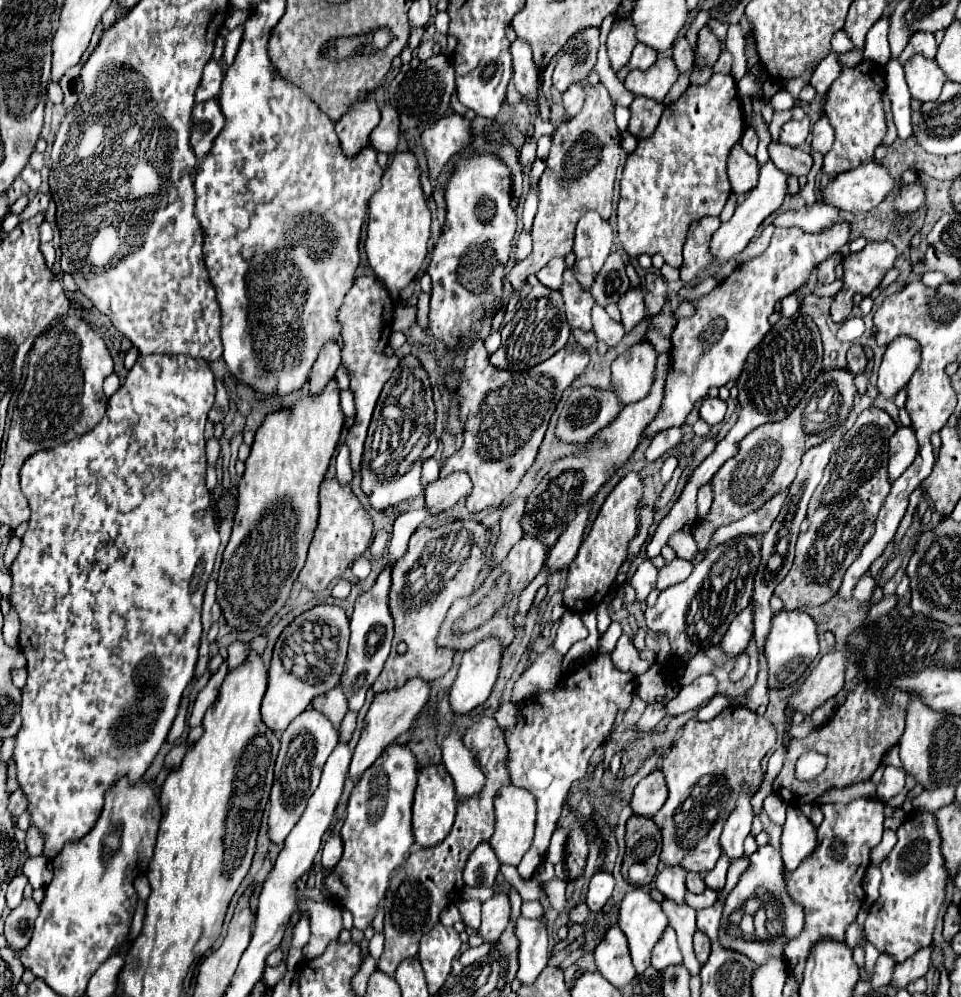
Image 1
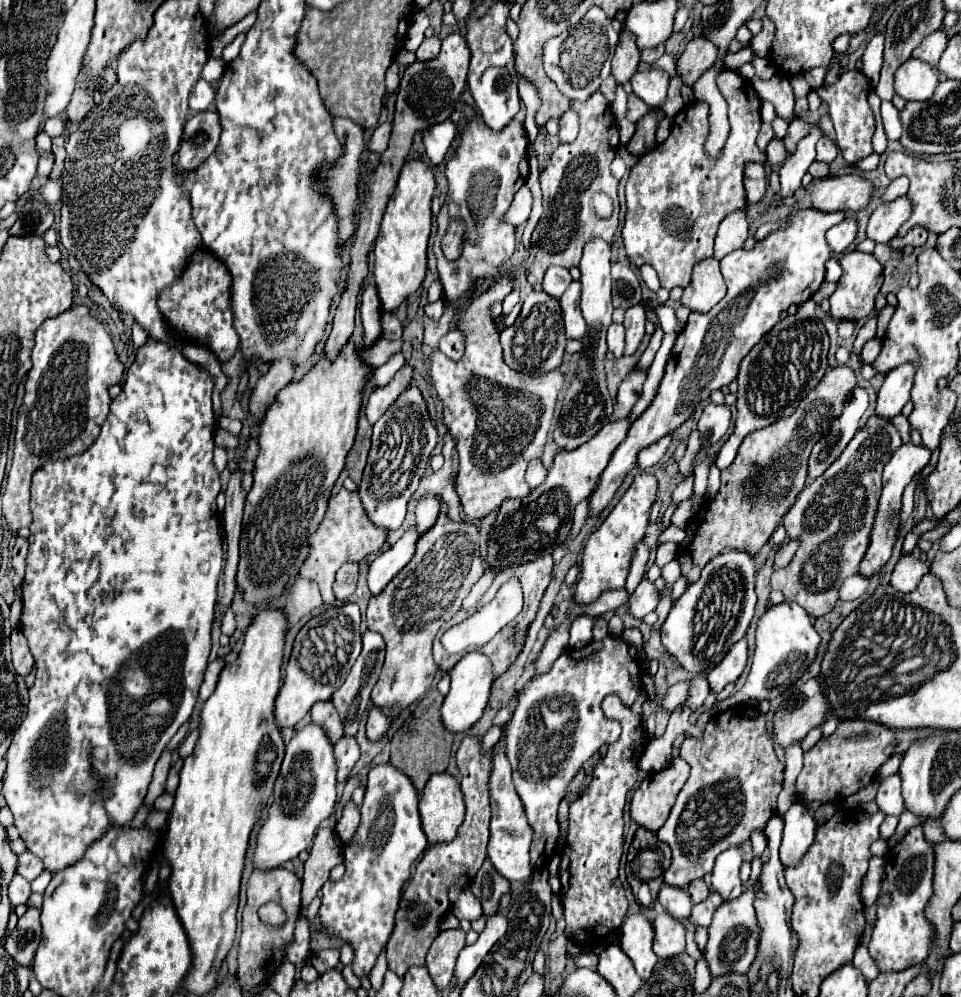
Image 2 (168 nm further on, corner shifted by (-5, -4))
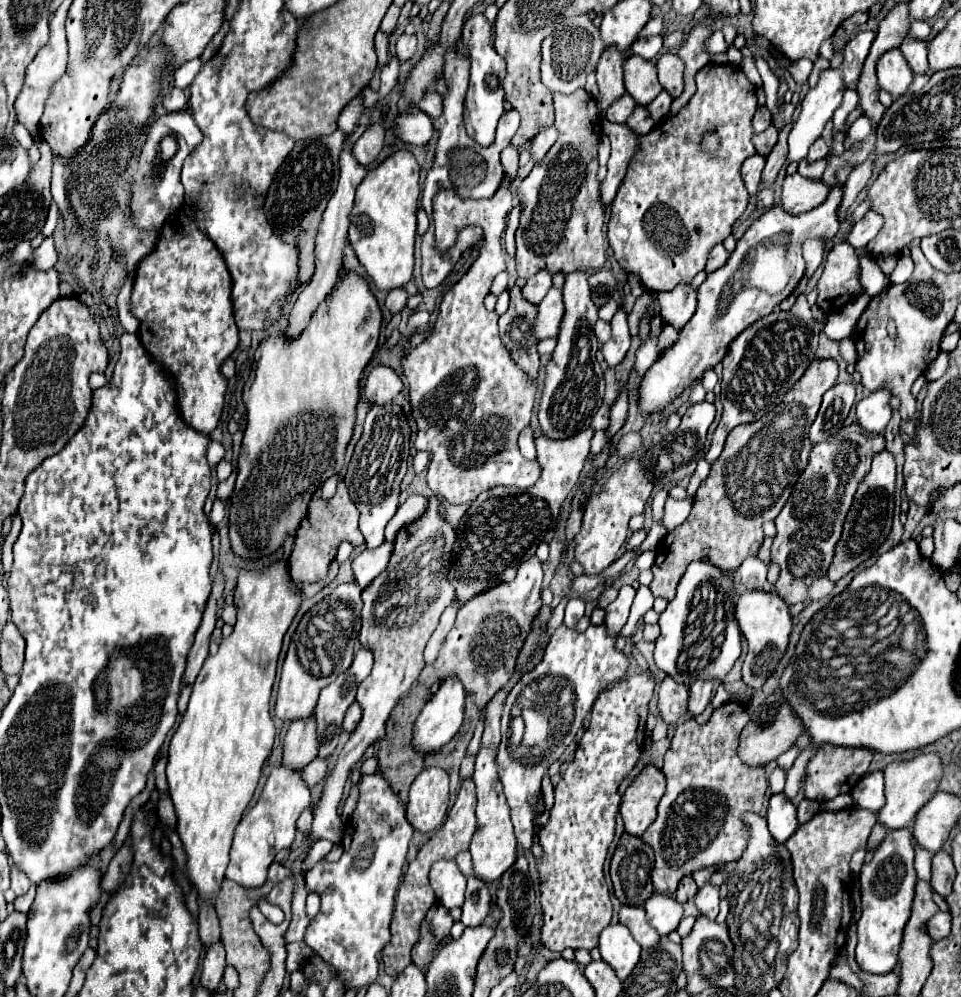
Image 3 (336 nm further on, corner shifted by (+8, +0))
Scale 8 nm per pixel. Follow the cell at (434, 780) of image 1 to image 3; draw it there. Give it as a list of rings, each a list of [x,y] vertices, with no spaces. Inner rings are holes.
[[[429,767],[419,773],[409,791],[407,819],[421,831],[435,831],[445,817],[449,805],[449,773],[441,767]]]

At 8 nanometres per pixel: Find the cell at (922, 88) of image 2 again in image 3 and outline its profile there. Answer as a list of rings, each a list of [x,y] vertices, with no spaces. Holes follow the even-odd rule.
[[[901,49],[885,51],[877,61],[877,77],[879,87],[891,93],[893,97],[901,95],[913,81],[913,73],[909,71],[909,65],[905,63],[905,57],[901,55]]]

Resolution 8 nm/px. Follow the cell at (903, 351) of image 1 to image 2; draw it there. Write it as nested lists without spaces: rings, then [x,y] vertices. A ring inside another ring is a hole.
[[[902,363],[896,369],[886,373],[884,383],[878,391],[876,415],[892,419],[902,411],[902,407],[910,401],[914,371],[916,371],[916,367],[912,363]]]

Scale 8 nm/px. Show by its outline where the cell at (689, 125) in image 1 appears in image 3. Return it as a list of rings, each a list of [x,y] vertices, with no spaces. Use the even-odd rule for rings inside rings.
[[[709,63],[705,65],[699,73],[697,73],[697,93],[693,95],[693,99],[689,101],[689,105],[675,117],[675,119],[669,119],[669,121],[661,121],[649,135],[645,137],[639,137],[639,149],[637,153],[631,157],[629,161],[629,169],[627,169],[627,175],[617,191],[617,197],[611,205],[611,217],[609,217],[609,225],[607,225],[607,237],[609,237],[609,247],[613,249],[613,255],[617,259],[617,263],[621,265],[623,271],[627,273],[635,273],[639,279],[641,279],[641,285],[645,287],[645,291],[649,293],[661,293],[661,291],[673,291],[679,283],[689,283],[699,271],[703,271],[705,263],[707,263],[707,255],[709,251],[717,245],[717,243],[723,243],[729,235],[731,235],[731,227],[733,223],[743,215],[745,207],[747,207],[747,201],[749,201],[749,193],[745,189],[745,183],[741,179],[741,165],[743,161],[749,157],[749,155],[755,155],[755,147],[751,143],[751,137],[753,137],[753,125],[751,125],[751,119],[757,111],[757,93],[755,93],[755,85],[747,79],[747,75],[741,71],[741,67],[737,65],[715,65],[715,63]],[[705,131],[715,131],[719,135],[719,149],[717,153],[711,157],[707,155],[705,151],[701,151],[701,139],[705,135]]]

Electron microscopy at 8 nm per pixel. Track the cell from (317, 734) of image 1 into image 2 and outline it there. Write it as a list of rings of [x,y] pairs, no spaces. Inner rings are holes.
[[[316,723],[304,725],[286,745],[280,777],[274,785],[274,803],[268,819],[258,831],[258,845],[254,853],[256,869],[274,869],[292,861],[300,851],[308,849],[318,825],[334,811],[336,803],[336,757],[334,745],[324,727]]]

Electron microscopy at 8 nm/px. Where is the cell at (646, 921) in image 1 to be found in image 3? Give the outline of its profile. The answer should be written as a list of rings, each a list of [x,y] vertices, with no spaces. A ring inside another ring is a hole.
[[[621,923],[607,925],[599,935],[599,951],[607,965],[611,965],[621,981],[629,977],[639,961],[641,945],[633,939],[629,929]]]

